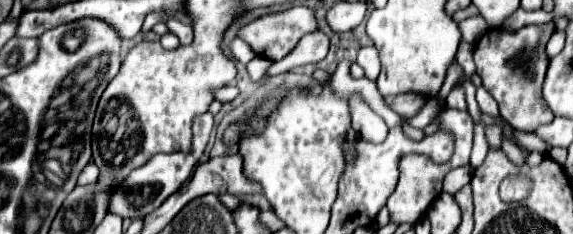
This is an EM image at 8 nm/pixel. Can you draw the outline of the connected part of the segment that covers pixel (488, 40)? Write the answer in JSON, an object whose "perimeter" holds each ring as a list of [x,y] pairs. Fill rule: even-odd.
{"perimeter":[[[554,22],[548,24],[530,24],[516,32],[504,28],[490,28],[474,46],[474,64],[476,72],[482,78],[482,86],[494,96],[500,106],[500,116],[520,132],[534,132],[542,124],[554,120],[554,112],[548,108],[542,98],[542,82],[548,68],[546,42],[554,34]],[[540,60],[540,74],[538,74]]]}

